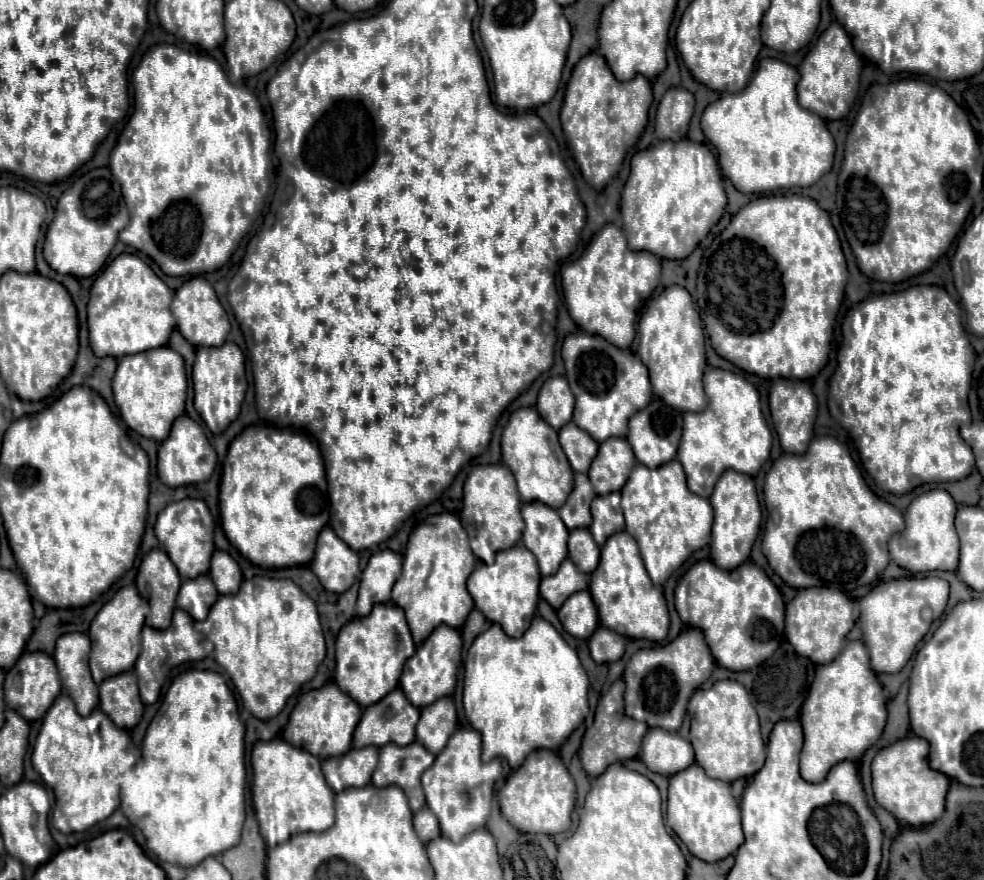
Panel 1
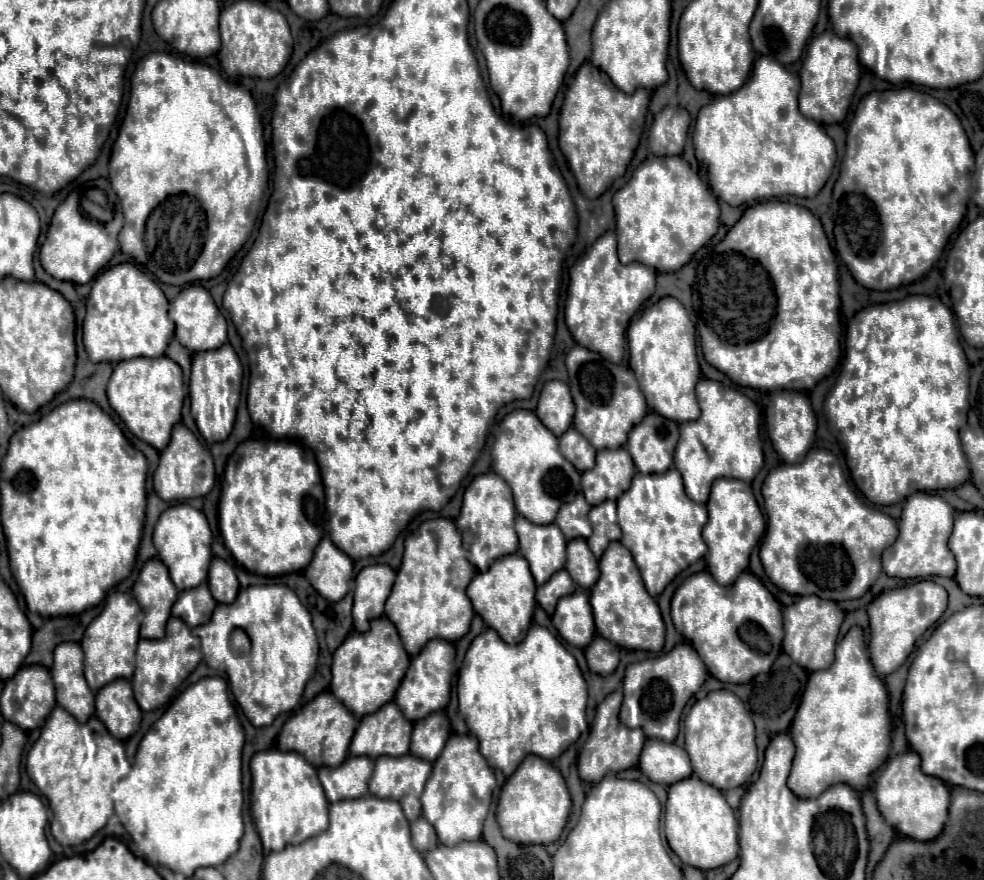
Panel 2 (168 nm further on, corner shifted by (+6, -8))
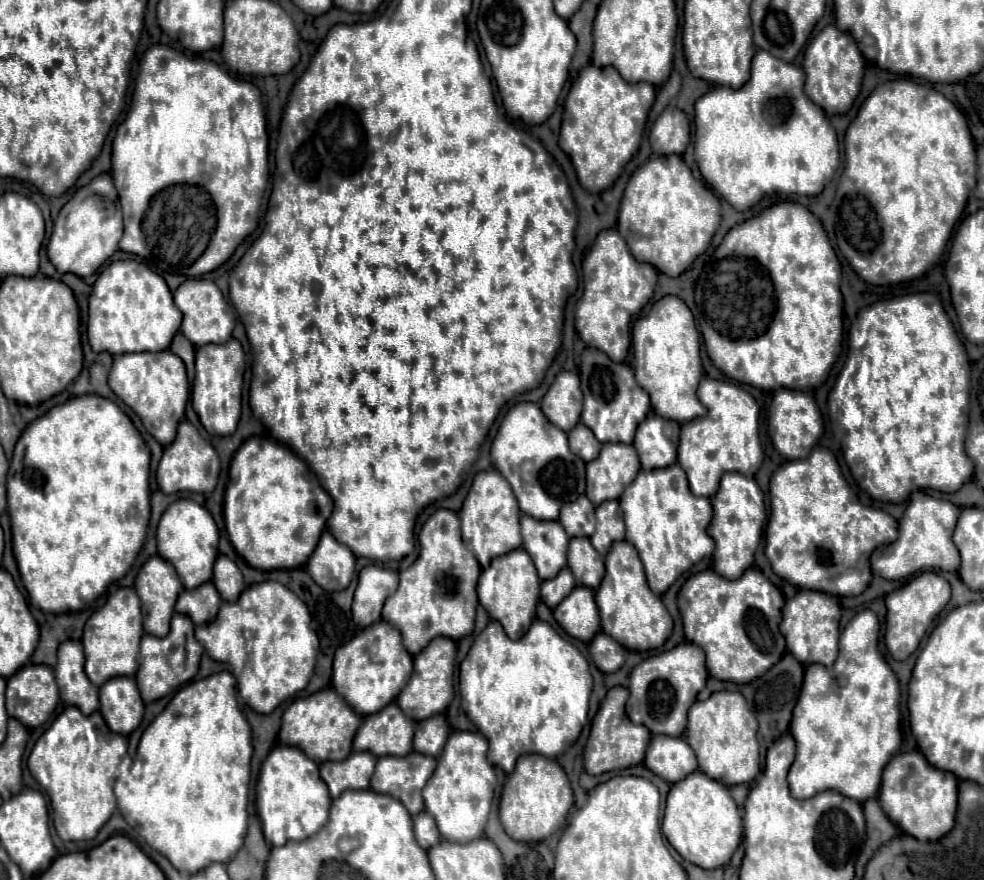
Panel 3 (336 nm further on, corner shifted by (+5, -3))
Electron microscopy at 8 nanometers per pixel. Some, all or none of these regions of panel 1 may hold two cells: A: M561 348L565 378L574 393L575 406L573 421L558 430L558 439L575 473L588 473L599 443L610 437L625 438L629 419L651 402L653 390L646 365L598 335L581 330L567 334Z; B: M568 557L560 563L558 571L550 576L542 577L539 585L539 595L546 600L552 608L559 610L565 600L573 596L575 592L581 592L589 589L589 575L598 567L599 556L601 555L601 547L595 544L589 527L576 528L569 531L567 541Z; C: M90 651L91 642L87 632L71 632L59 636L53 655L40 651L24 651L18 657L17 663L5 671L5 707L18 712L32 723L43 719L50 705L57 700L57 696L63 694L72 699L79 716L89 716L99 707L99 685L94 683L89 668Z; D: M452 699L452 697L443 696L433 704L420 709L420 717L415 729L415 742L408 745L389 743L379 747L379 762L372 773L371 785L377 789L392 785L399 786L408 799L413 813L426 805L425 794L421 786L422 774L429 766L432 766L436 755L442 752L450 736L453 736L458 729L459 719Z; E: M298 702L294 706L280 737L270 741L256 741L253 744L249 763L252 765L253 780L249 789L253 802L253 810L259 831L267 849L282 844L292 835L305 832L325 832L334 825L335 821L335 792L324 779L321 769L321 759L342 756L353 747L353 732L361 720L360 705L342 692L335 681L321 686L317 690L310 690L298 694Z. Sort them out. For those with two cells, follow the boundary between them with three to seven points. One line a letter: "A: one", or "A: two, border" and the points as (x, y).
A: two, border (572, 421), (586, 431), (595, 441), (599, 442)
B: two, border (568, 556), (580, 571), (588, 575)
C: two, border (53, 655), (54, 666), (58, 672), (60, 691), (62, 693)
D: two, border (415, 741), (417, 740), (435, 755)
E: two, border (280, 737), (296, 747), (309, 751), (320, 759)

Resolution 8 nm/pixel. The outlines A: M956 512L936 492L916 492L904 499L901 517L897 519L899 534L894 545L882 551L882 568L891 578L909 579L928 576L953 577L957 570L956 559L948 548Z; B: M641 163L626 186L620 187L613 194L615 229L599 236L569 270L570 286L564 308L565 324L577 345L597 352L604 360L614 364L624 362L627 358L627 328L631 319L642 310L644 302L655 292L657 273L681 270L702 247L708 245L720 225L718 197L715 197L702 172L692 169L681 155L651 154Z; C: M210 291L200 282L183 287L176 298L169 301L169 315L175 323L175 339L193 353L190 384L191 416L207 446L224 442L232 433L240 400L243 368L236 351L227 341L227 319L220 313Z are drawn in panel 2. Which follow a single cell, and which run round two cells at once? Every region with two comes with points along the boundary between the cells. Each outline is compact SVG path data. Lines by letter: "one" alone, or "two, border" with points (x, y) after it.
A: one
B: two, border (614, 230), (617, 256), (623, 263), (639, 261), (652, 267), (657, 272)
C: two, border (227, 341), (214, 350), (193, 353)

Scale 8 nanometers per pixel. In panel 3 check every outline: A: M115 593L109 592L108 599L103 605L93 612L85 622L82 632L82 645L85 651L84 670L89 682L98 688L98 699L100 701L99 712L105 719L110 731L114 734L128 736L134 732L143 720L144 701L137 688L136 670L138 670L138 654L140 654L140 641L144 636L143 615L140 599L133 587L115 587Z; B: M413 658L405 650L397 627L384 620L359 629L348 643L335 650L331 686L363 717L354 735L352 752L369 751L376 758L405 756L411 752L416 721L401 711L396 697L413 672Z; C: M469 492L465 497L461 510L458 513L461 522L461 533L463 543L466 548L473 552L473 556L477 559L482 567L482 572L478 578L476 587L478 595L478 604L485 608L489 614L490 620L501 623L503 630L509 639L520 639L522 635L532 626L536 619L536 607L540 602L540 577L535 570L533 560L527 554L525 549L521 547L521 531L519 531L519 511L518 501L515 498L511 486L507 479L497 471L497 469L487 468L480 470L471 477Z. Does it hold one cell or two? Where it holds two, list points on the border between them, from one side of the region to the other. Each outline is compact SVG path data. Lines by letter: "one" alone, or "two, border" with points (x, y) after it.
A: two, border (133, 676), (117, 675), (111, 677), (98, 688)
B: two, border (395, 701), (393, 700), (379, 710), (363, 717)
C: two, border (518, 549), (515, 548), (501, 554), (482, 570)

